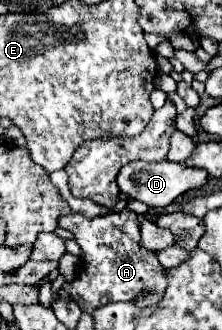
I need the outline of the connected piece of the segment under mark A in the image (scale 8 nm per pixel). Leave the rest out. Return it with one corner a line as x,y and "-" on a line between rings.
122,210
106,216
86,218
80,212
70,212
64,218
60,218
60,228
70,230
84,252
82,260
86,266
82,266
74,282
64,284
64,290
82,308
82,312
92,314
96,308
108,302
128,302
136,298
142,292
142,288
152,292
152,296
144,300
146,306
154,306
162,298
160,294
166,288
164,268
160,266
154,252
148,252
138,244
140,228
136,214

